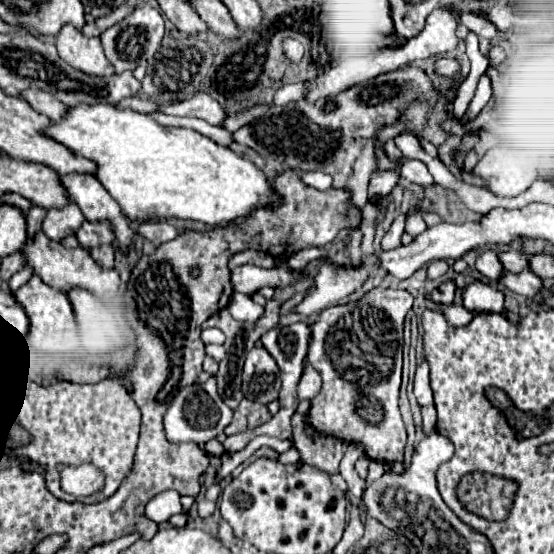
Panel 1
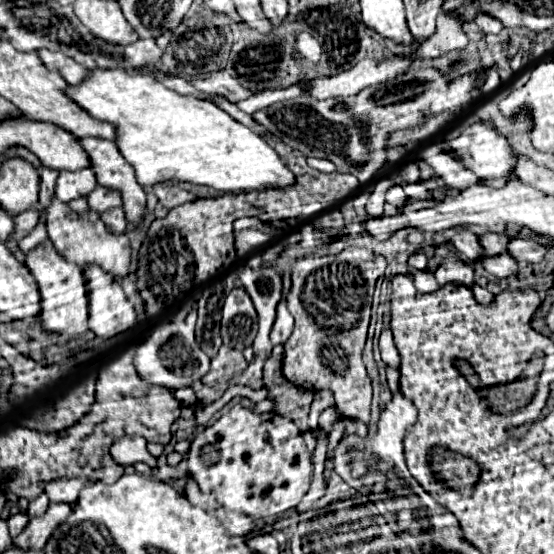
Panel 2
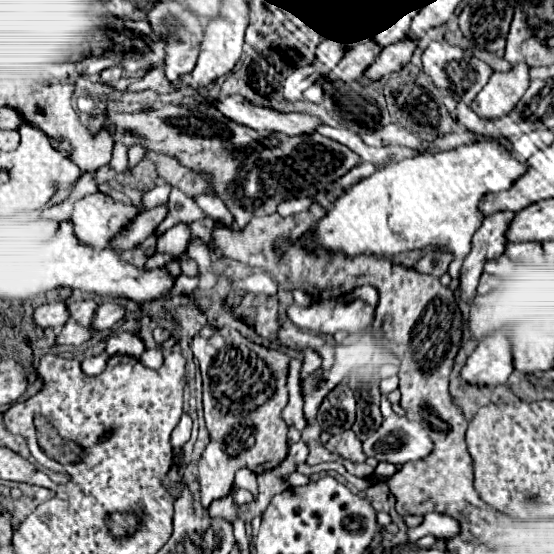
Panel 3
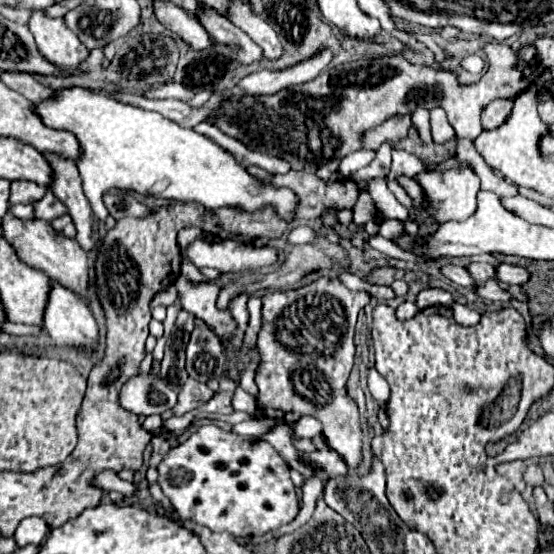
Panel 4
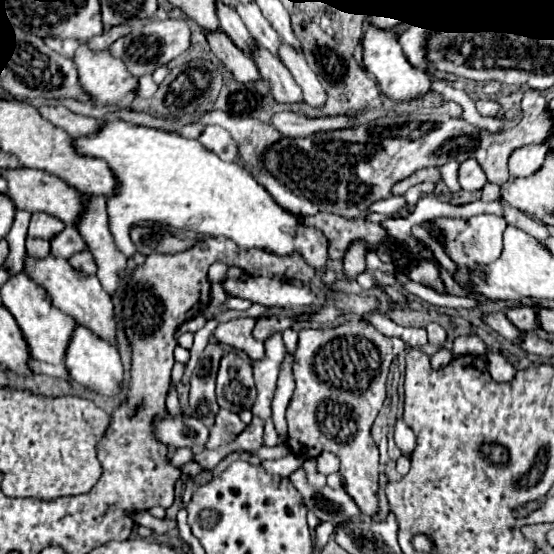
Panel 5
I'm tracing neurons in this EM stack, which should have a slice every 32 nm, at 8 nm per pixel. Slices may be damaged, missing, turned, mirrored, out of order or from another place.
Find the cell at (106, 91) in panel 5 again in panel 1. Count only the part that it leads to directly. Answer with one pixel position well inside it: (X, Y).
(86, 54)

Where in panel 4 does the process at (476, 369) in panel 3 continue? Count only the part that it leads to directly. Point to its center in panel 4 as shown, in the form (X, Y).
(67, 320)

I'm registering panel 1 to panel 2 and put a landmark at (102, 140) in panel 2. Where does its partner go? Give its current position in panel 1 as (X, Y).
(88, 176)

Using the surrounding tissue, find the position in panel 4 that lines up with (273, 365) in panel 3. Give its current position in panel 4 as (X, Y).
(278, 310)

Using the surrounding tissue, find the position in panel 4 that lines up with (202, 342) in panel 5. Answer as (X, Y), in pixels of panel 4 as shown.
(173, 313)

